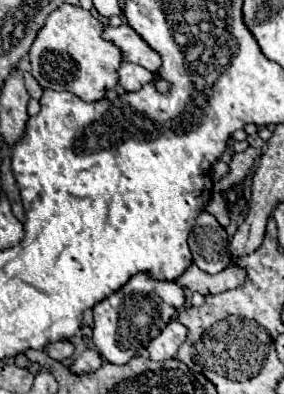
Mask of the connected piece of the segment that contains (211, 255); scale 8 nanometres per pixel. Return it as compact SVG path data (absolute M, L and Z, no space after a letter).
M202 212L188 236L194 262L208 274L218 274L228 262L228 236L216 218Z

